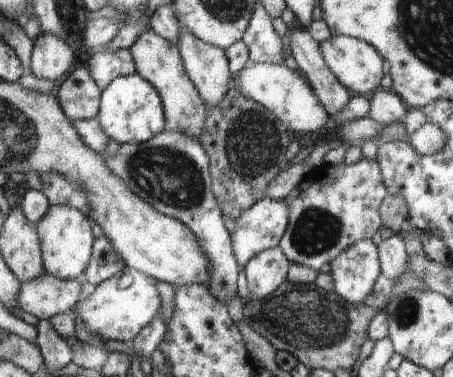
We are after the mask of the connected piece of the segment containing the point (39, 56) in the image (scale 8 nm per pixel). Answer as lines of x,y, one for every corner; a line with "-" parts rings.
41,31
33,40
29,72
36,77
50,79
58,85
68,75
68,69
72,69
72,63
74,64
75,60
76,57
70,44
64,43
57,35

